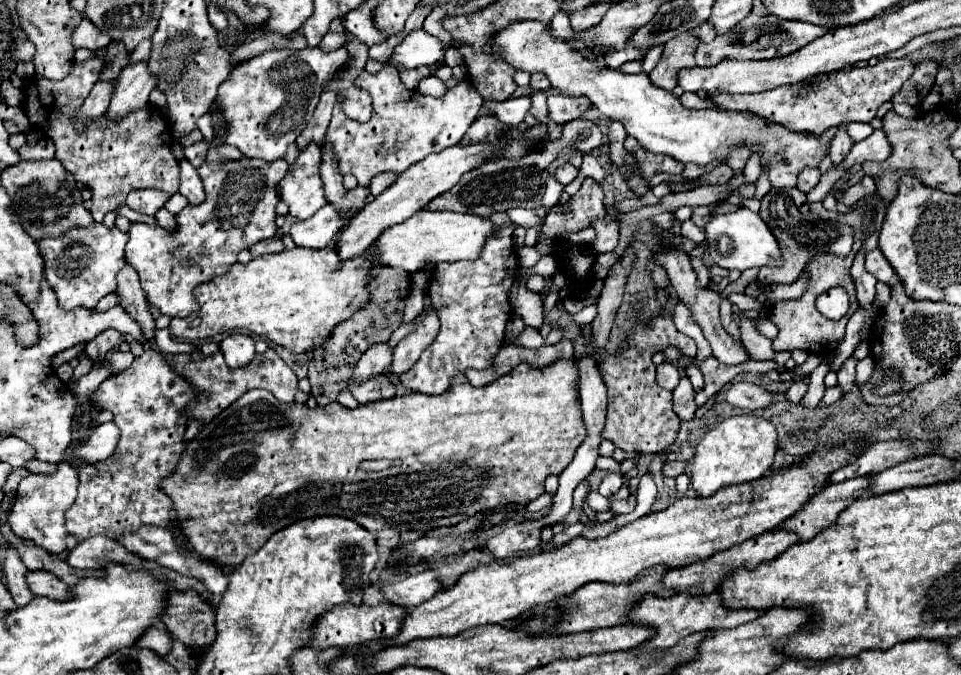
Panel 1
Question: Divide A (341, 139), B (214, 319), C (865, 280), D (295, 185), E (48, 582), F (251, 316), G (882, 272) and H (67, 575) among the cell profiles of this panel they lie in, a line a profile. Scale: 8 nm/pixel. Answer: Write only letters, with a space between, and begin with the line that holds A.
A
B F
C
D
E
G
H

